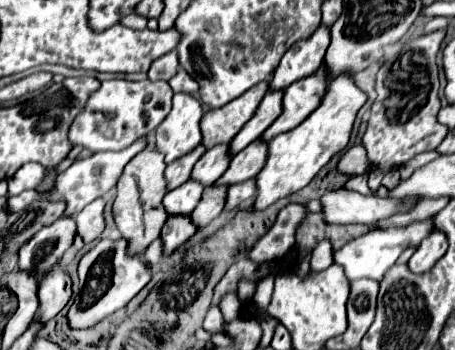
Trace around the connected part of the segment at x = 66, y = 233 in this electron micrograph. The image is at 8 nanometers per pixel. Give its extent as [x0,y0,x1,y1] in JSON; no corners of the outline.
[19,216,77,276]

